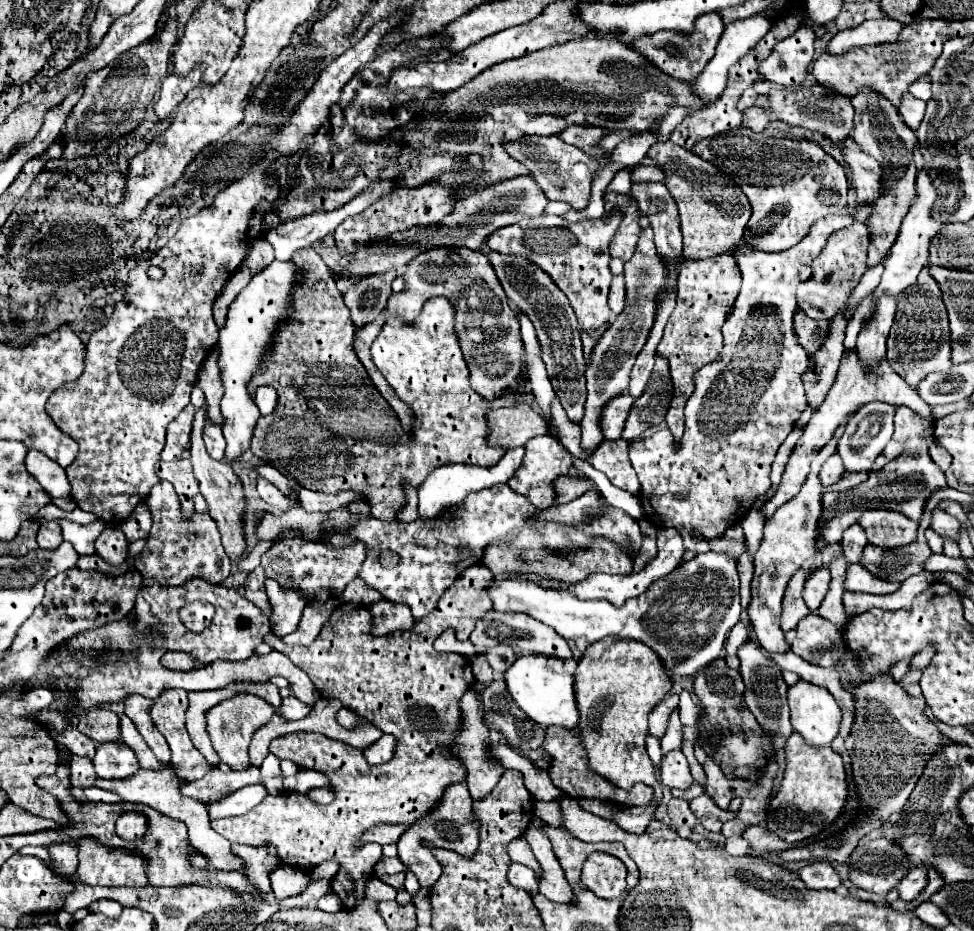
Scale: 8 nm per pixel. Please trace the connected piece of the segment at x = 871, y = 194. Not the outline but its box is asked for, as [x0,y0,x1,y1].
[842,147,880,201]

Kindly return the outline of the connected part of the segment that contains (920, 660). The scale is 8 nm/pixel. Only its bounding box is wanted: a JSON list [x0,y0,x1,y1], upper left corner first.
[910,647,932,671]

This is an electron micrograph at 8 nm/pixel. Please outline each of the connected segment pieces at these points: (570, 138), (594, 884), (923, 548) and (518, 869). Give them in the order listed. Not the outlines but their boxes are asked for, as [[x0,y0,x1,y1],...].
[[556,125,604,155],[580,851,626,899],[860,539,932,583],[508,865,538,895]]

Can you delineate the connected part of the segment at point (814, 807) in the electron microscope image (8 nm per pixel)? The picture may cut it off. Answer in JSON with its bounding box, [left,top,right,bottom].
[766,731,848,843]

